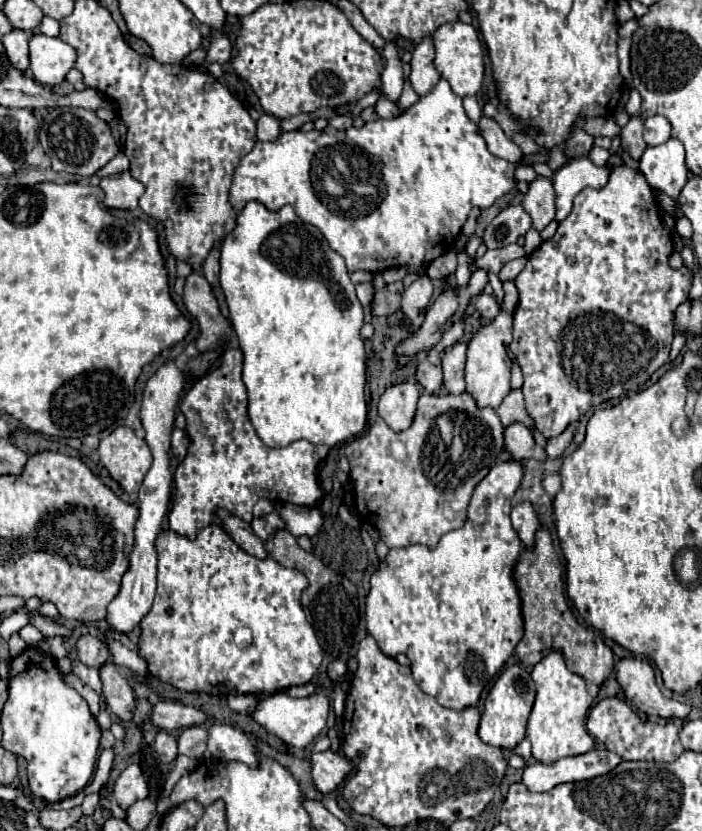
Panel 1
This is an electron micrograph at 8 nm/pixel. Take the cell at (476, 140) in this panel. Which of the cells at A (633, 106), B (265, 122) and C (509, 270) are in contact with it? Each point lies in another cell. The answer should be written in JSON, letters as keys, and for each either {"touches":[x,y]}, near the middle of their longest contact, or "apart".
{"A":"apart","B":{"touches":[270,140]},"C":"apart"}

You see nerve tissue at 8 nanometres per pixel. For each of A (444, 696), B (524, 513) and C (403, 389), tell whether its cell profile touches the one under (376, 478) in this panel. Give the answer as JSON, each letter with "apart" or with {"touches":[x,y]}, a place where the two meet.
{"A":{"touches":[456,528]},"B":"apart","C":{"touches":[409,425]}}

